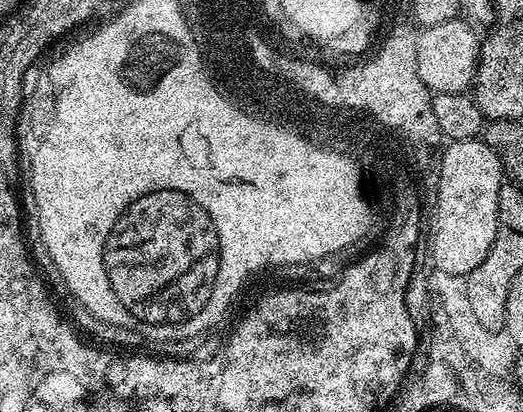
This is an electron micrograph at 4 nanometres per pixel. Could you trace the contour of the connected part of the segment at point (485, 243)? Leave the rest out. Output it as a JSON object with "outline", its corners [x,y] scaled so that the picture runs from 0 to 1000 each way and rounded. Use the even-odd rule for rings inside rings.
{"outline":[[[918,335],[864,342],[845,364],[843,405],[832,434],[832,510],[824,522],[824,626],[832,648],[851,665],[893,670],[927,631],[950,573],[950,510],[960,451],[962,417],[954,381]]]}

